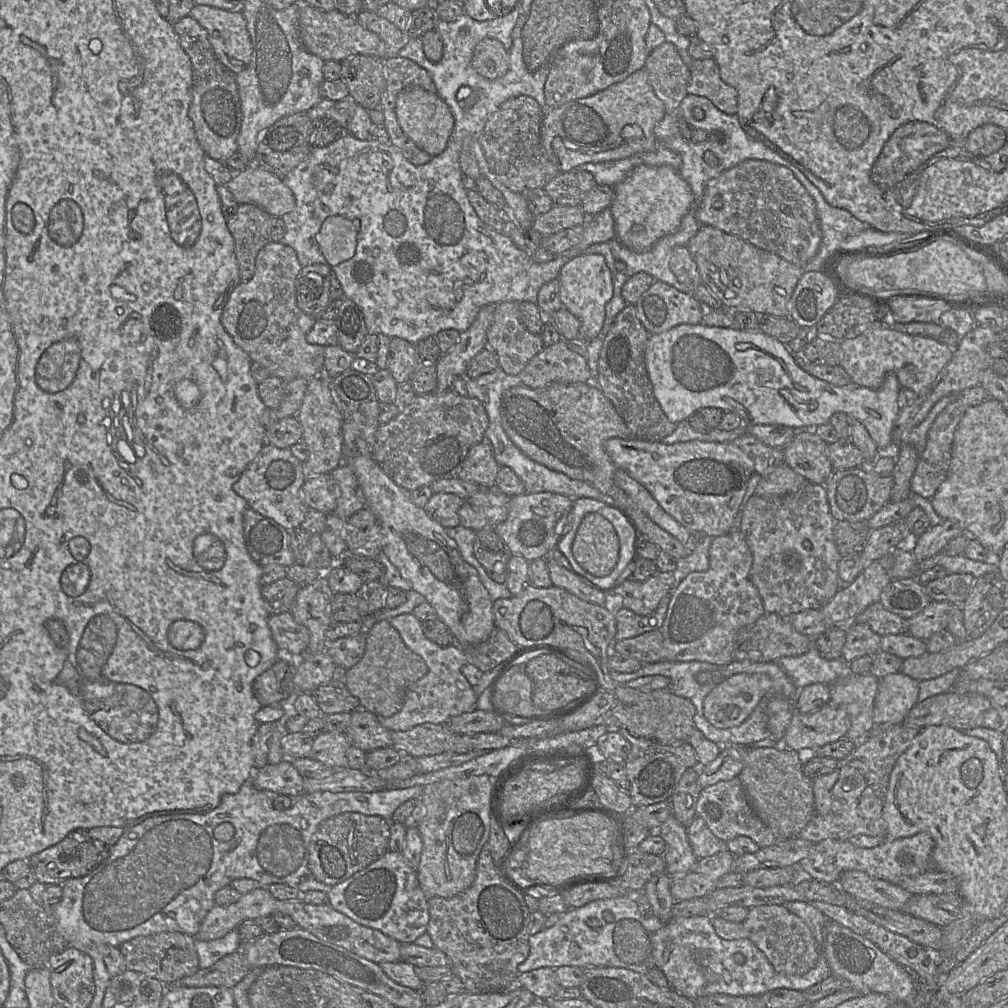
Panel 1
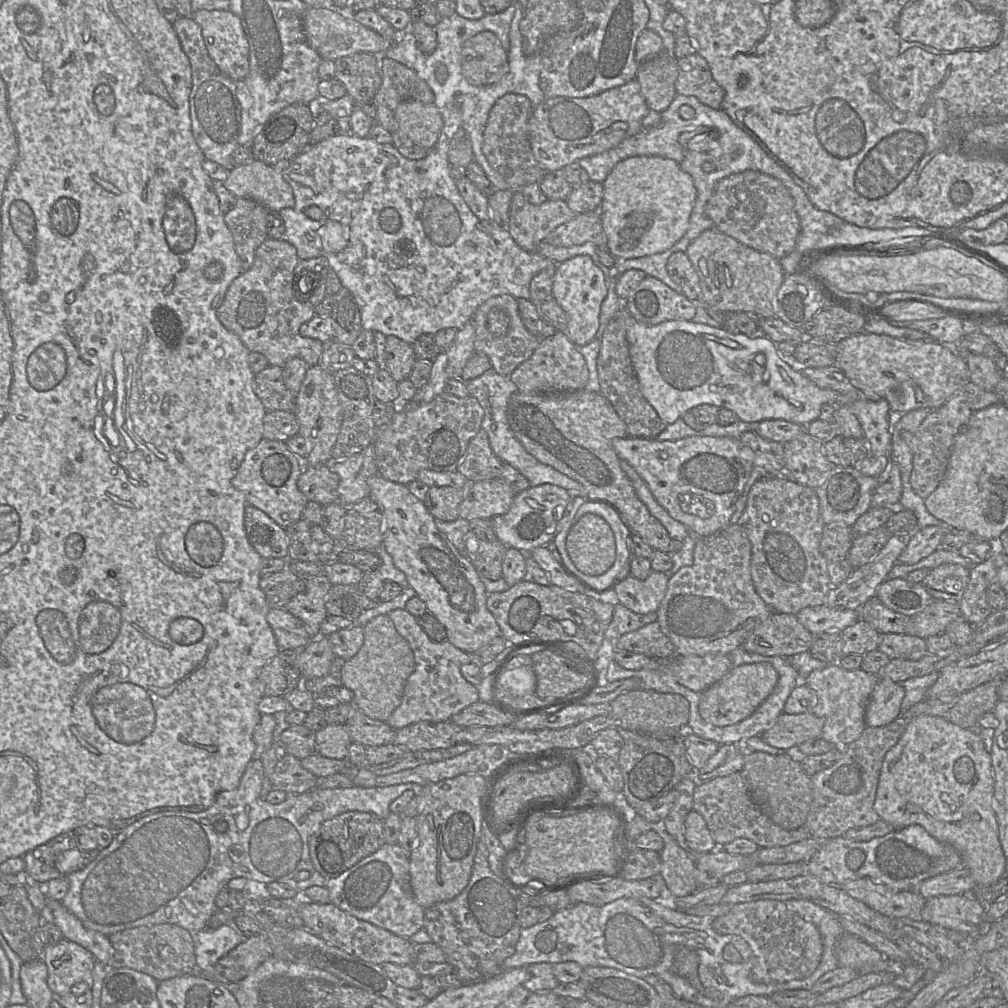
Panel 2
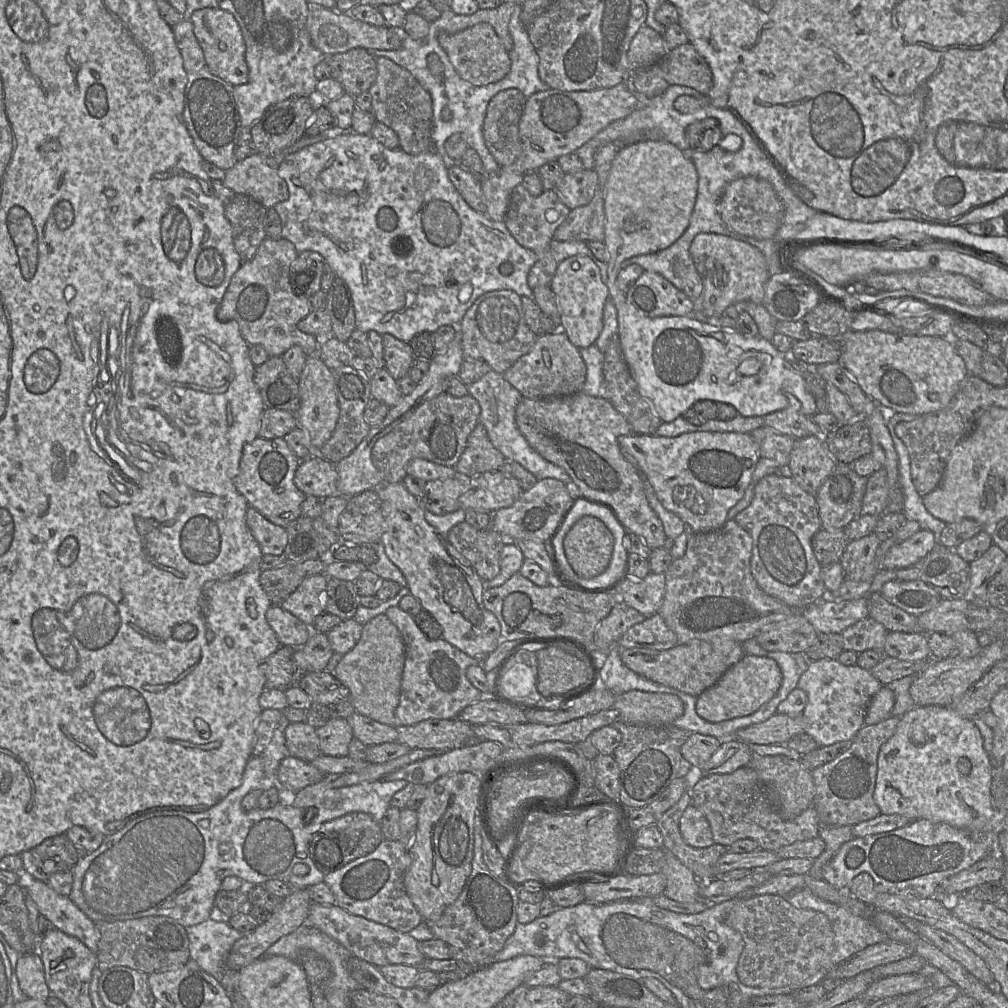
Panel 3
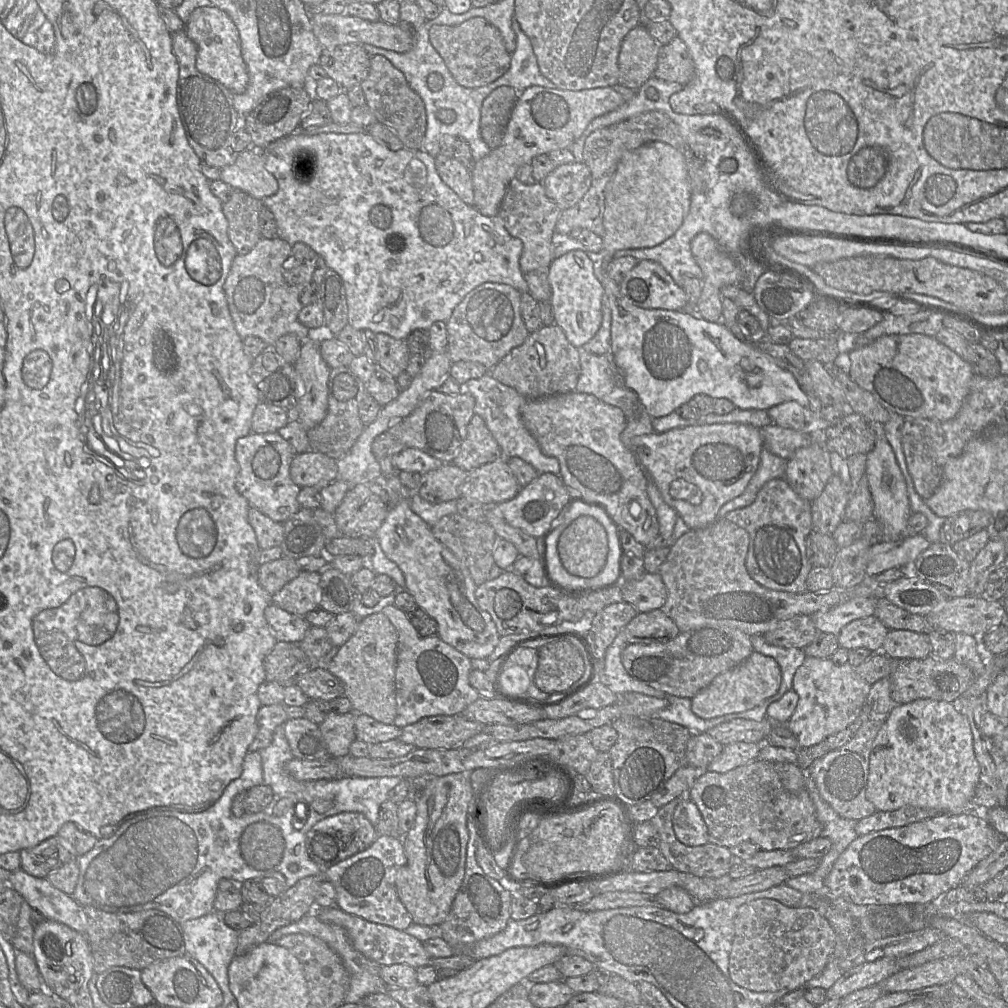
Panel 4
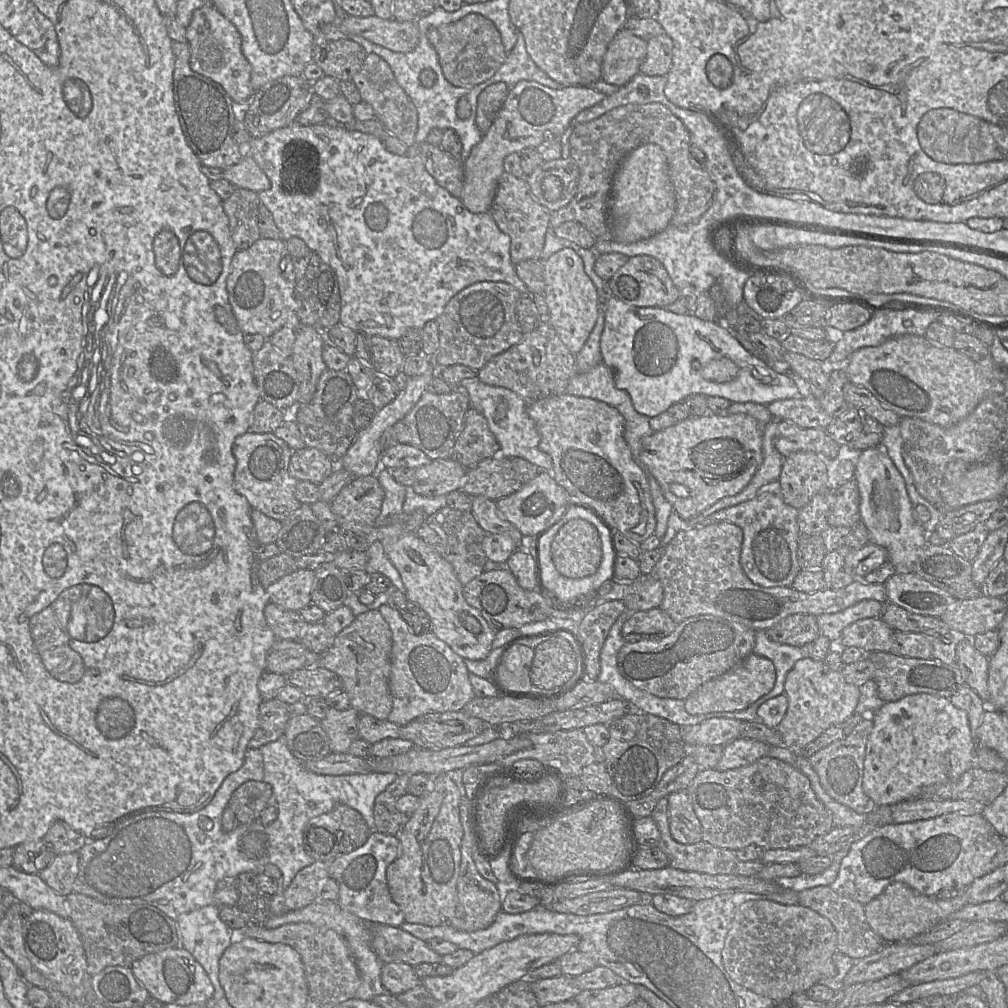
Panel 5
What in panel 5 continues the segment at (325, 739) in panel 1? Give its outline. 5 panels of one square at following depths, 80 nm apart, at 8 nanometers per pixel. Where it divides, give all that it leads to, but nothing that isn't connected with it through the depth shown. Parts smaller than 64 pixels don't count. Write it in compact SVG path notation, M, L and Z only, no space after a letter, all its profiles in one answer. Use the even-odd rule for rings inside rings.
M354 707L345 710L330 708L321 720L333 753L346 753L353 741L359 738L358 720L360 712Z

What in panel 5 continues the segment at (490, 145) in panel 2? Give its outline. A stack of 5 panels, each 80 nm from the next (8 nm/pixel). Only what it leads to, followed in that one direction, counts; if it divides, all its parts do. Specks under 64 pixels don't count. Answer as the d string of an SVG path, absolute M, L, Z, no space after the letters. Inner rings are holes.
M497 82L486 87L478 96L476 123L482 135L492 125L509 91L510 87L507 84Z

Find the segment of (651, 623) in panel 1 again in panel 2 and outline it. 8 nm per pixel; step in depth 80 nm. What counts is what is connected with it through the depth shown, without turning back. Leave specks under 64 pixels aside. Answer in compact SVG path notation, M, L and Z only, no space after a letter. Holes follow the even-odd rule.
M614 601L613 616L604 632L605 652L609 644L614 644L623 634L640 629L641 627L657 621L657 611L647 614L638 614L619 602Z

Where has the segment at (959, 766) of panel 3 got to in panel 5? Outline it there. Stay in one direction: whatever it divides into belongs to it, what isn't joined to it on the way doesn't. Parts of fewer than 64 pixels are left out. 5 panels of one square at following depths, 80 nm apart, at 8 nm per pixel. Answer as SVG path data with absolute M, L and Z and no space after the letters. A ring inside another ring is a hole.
M925 693L908 695L896 701L885 702L872 714L872 721L873 729L865 750L862 784L864 792L876 806L918 799L922 788L956 780L976 766L976 740L972 736L967 713L957 708L949 698Z

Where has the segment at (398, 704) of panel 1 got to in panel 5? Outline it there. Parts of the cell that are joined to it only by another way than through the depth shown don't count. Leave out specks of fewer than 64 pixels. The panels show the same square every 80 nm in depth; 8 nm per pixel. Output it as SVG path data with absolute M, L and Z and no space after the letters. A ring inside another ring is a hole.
M378 609L354 617L350 625L339 632L332 645L321 655L322 667L336 673L342 680L350 705L360 712L387 720L392 710L389 690L392 652L392 631Z

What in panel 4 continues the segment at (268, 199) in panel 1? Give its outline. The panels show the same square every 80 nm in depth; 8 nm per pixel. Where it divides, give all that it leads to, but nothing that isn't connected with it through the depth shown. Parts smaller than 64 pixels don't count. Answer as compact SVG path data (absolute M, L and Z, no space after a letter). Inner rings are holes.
M255 148L241 152L234 164L222 168L221 180L260 200L278 190L276 178L265 168L262 151Z

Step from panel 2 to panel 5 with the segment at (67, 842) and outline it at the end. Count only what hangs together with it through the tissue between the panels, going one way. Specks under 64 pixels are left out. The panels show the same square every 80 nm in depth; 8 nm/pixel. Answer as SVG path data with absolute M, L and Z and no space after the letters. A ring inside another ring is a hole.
M43 839L20 844L14 848L12 867L27 874L39 875L39 871L46 868L55 856Z

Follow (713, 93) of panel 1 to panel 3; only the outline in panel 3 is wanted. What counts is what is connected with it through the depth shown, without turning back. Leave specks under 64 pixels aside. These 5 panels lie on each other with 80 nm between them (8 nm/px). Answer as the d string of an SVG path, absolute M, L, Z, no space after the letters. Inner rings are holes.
M690 43L668 50L659 64L670 85L690 87L703 95L712 89L711 69Z

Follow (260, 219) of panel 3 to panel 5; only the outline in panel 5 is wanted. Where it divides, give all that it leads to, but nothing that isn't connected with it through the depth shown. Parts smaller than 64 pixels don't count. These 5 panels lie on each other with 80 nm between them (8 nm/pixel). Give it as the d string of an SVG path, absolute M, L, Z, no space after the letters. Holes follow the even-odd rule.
M235 188L233 194L222 202L224 212L229 220L230 235L238 250L247 249L261 238L258 228L260 202L258 193L246 188Z

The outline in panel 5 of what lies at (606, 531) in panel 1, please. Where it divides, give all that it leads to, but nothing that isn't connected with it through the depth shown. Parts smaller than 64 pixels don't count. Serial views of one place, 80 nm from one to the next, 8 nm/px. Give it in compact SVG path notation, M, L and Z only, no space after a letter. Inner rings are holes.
M572 519L560 528L551 544L553 563L568 578L583 578L597 572L602 562L598 530L583 519Z

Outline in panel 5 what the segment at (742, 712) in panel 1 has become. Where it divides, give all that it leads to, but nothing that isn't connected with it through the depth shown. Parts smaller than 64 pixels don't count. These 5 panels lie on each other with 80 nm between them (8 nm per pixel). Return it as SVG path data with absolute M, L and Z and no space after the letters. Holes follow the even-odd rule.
M752 653L727 673L706 682L694 691L685 699L685 709L692 715L744 710L769 693L775 680L776 673L772 661Z

